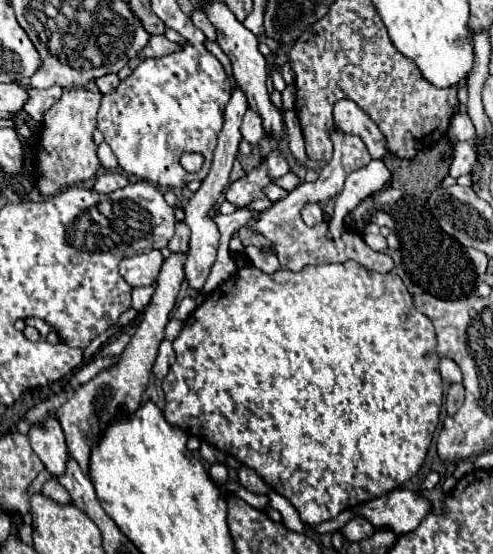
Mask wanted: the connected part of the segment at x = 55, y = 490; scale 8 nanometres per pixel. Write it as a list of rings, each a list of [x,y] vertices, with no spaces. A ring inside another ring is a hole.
[[[56,479],[46,481],[44,487],[42,487],[42,493],[44,493],[46,497],[50,497],[52,501],[56,501],[58,505],[68,505],[68,503],[70,503],[70,495],[68,495],[68,491],[66,491],[60,483],[56,483]]]

